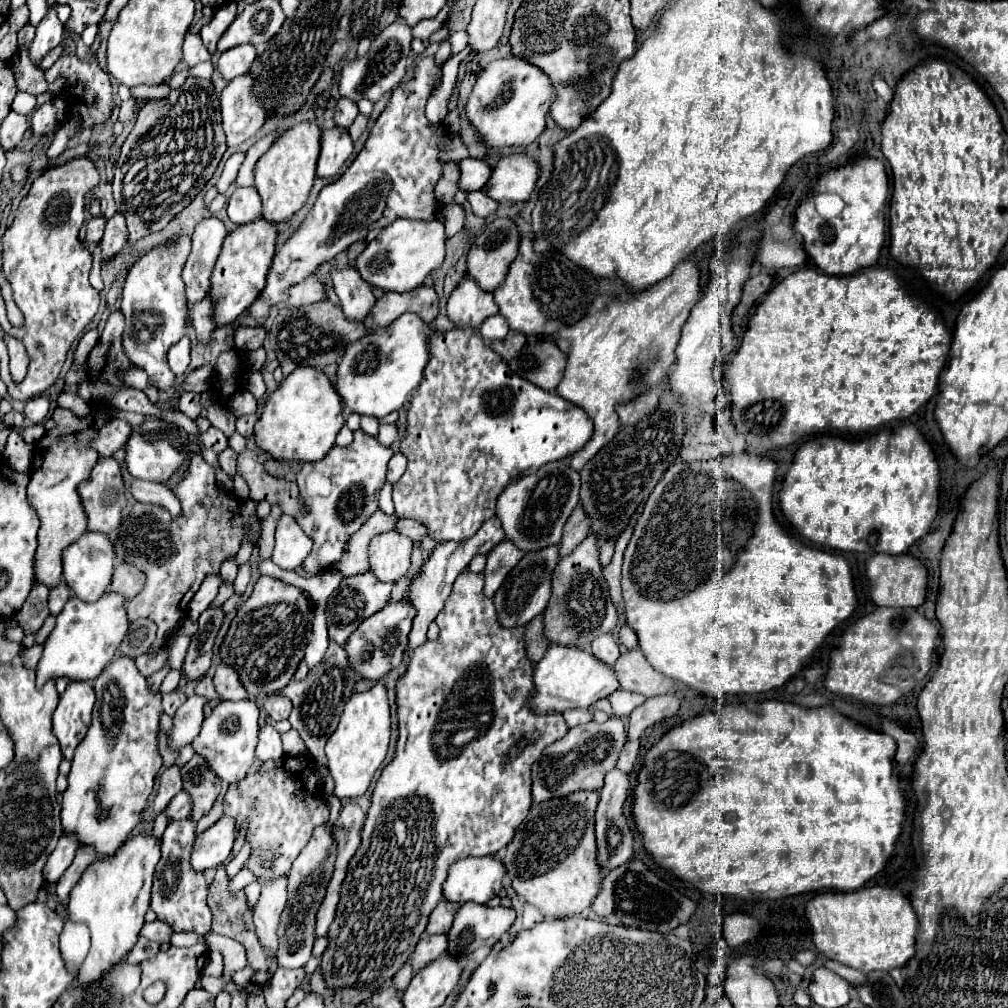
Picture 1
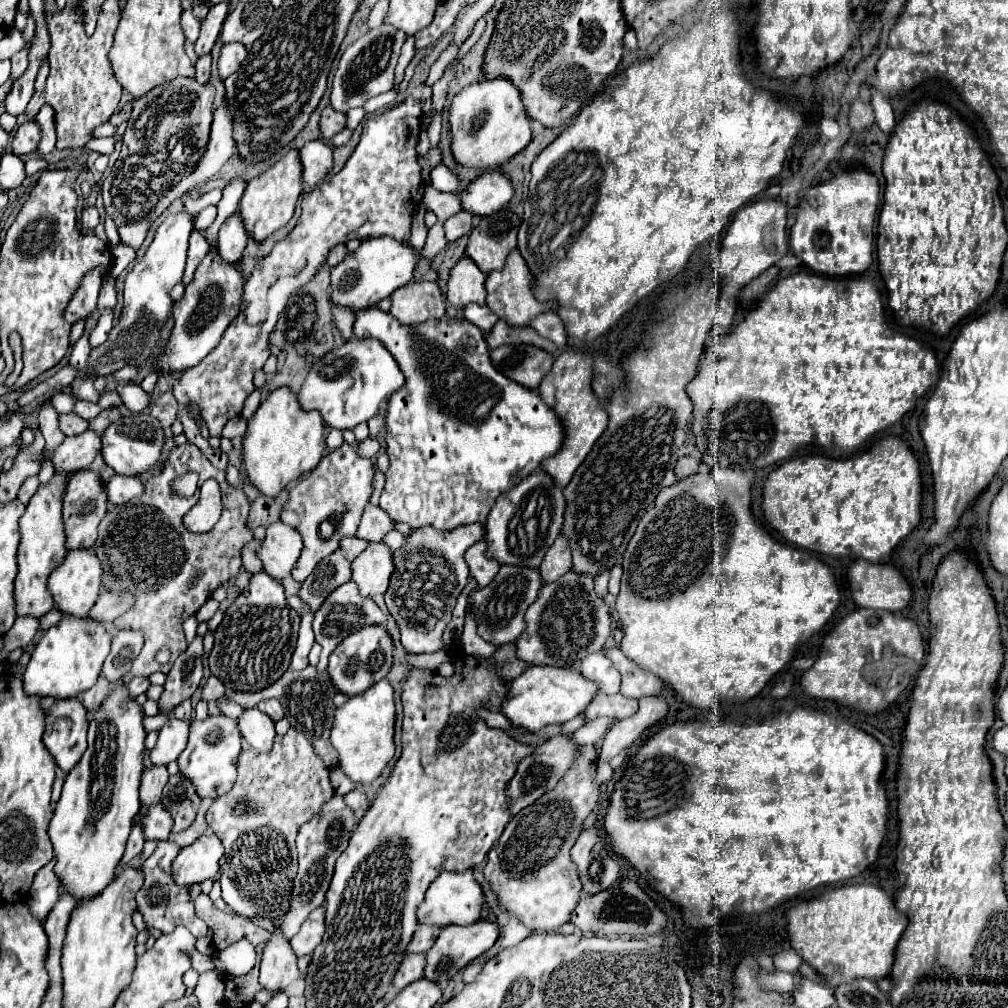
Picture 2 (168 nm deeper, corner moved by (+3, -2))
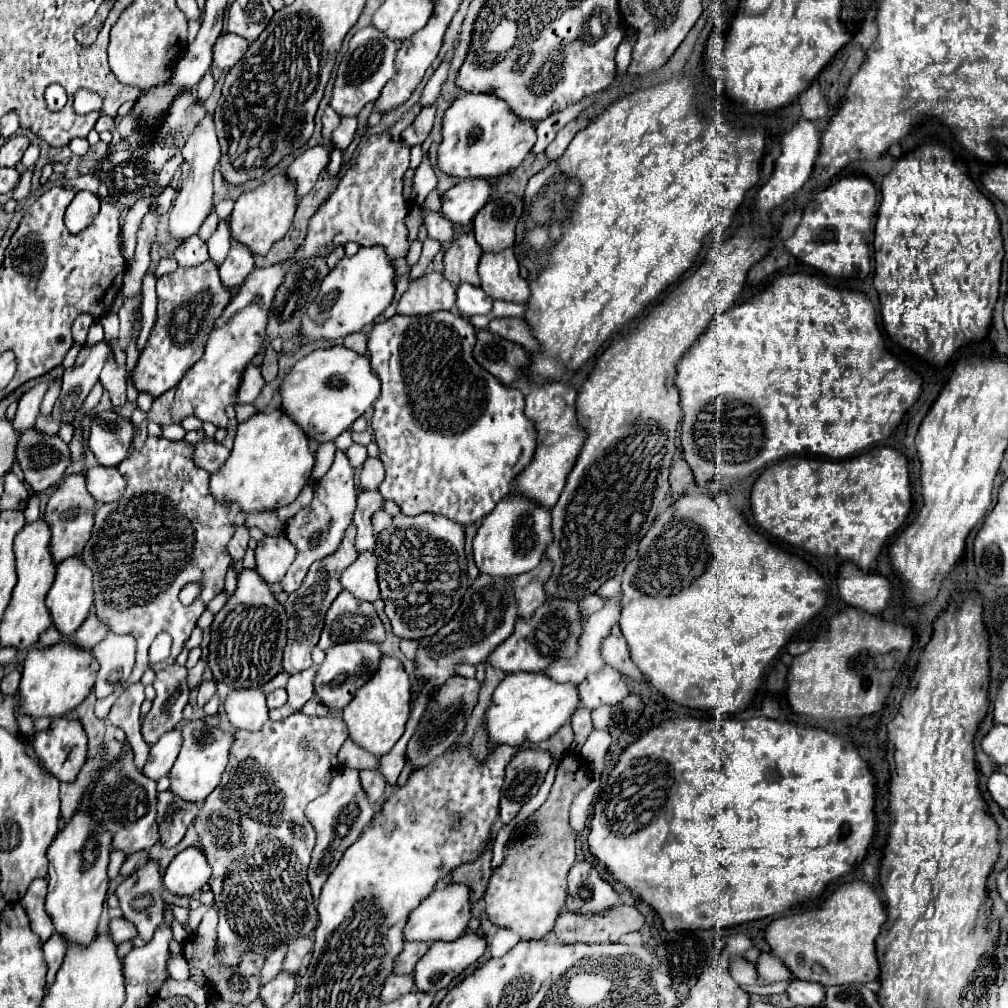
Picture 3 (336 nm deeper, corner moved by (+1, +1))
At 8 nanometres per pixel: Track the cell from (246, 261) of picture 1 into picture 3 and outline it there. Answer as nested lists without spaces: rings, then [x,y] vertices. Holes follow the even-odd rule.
[[[210,259],[198,267],[178,267],[174,273],[162,275],[156,283],[156,291],[158,317],[150,333],[150,339],[142,355],[138,357],[138,365],[132,373],[132,381],[138,387],[138,391],[148,391],[154,397],[176,387],[184,373],[202,357],[214,321],[220,317],[222,309],[232,299],[230,289],[222,285],[218,267]]]

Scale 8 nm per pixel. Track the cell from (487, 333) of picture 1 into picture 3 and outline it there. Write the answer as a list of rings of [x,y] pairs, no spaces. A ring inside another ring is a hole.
[[[468,283],[458,285],[456,289],[458,295],[458,309],[462,317],[472,317],[472,315],[488,315],[492,309],[492,299],[484,295],[480,287],[472,287]]]

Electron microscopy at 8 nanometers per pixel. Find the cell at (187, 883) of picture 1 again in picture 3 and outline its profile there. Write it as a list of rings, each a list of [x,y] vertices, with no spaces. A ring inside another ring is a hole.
[[[150,859],[144,865],[140,865],[130,877],[126,877],[120,887],[116,889],[116,895],[120,899],[120,909],[124,911],[124,917],[132,921],[140,933],[142,939],[152,939],[154,931],[164,923],[166,913],[166,901],[164,901],[164,885],[162,885],[162,869],[158,861]]]

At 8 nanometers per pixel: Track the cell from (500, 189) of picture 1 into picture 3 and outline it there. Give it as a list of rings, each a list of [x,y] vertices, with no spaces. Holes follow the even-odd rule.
[[[464,179],[442,195],[442,215],[454,225],[470,225],[476,213],[490,201],[494,185],[490,181]]]

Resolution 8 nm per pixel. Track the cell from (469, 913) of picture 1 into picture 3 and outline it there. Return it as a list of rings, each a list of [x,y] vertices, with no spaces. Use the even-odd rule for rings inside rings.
[[[464,933],[458,941],[434,941],[414,969],[416,987],[426,993],[448,987],[454,977],[482,957],[484,949],[486,939],[476,933]]]

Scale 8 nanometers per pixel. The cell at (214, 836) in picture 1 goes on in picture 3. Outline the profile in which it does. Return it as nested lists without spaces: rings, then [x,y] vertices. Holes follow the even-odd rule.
[[[188,847],[180,851],[166,867],[164,885],[174,895],[190,895],[206,885],[210,873],[212,869],[208,865],[206,853],[198,847]]]

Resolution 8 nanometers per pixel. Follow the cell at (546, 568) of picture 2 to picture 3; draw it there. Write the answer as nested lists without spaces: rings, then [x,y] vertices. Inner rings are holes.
[[[544,559],[538,569],[514,577],[514,595],[518,601],[518,617],[530,617],[546,601],[546,581],[552,573],[550,559]]]

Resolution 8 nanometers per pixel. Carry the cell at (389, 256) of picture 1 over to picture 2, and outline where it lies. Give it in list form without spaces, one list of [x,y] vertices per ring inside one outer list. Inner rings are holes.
[[[388,236],[368,238],[358,246],[358,250],[348,254],[338,266],[332,268],[330,302],[348,308],[352,314],[366,308],[374,308],[382,298],[388,298],[394,290],[406,286],[412,280],[418,262],[420,254],[408,244],[400,244]]]

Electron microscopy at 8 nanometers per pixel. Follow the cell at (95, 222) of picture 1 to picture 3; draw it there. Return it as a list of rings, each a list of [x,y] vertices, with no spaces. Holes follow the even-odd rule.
[[[78,191],[76,197],[72,199],[72,203],[66,209],[66,227],[70,233],[78,233],[84,227],[88,227],[94,217],[100,211],[100,199],[98,195],[90,193],[90,191]]]

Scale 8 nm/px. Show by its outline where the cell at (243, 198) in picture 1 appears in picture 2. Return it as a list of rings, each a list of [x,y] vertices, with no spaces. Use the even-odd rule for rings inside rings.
[[[240,214],[232,216],[232,220],[226,220],[224,228],[220,228],[220,240],[218,240],[218,252],[226,264],[236,264],[242,260],[242,252],[246,248],[248,234],[244,232],[244,226],[240,224]]]

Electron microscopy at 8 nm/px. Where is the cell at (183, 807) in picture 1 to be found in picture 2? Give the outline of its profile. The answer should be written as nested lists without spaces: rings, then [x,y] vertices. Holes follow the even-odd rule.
[[[152,804],[148,808],[140,808],[134,818],[134,824],[142,828],[144,840],[166,840],[172,830],[172,820],[168,820],[168,812],[164,812],[162,804]]]

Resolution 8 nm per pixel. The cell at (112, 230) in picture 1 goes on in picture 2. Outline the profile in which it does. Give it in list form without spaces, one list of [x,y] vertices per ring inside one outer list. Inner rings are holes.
[[[94,268],[94,272],[84,276],[76,296],[72,298],[72,302],[68,304],[68,308],[64,312],[64,320],[66,322],[76,324],[78,320],[88,320],[92,316],[92,312],[96,310],[100,284],[102,284],[102,272],[100,270]]]

